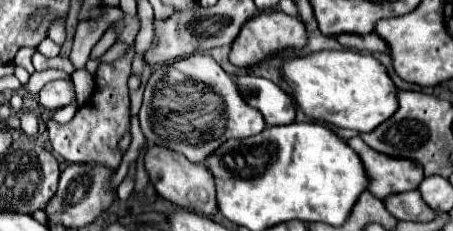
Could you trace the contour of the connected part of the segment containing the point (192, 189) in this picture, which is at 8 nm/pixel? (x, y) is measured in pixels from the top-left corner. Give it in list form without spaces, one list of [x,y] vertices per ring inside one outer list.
[[[148,147],[144,155],[144,167],[150,177],[150,183],[156,187],[158,195],[172,201],[174,205],[196,211],[200,215],[216,213],[216,191],[214,191],[214,177],[206,171],[204,163],[192,163],[184,159],[184,155],[176,155],[176,151],[168,151],[168,147]]]

